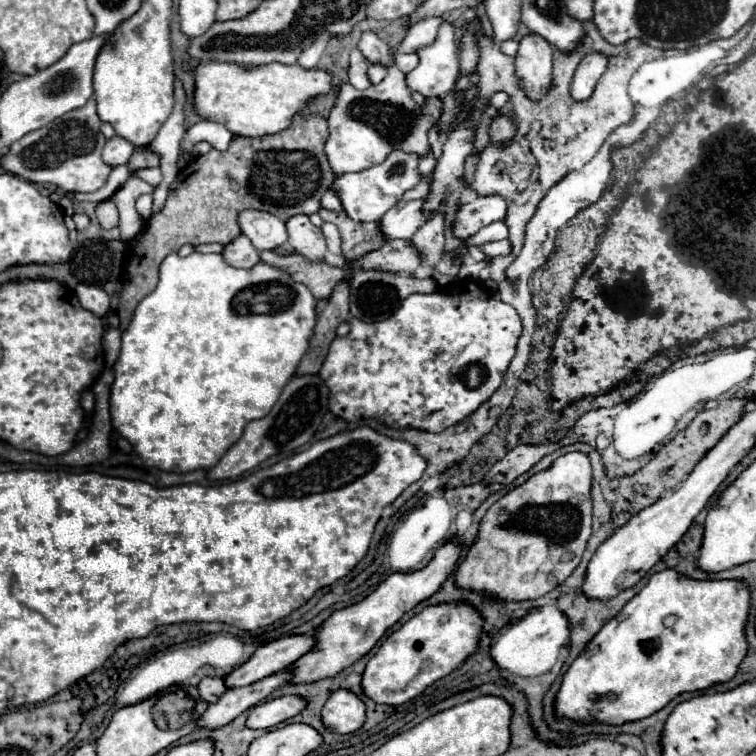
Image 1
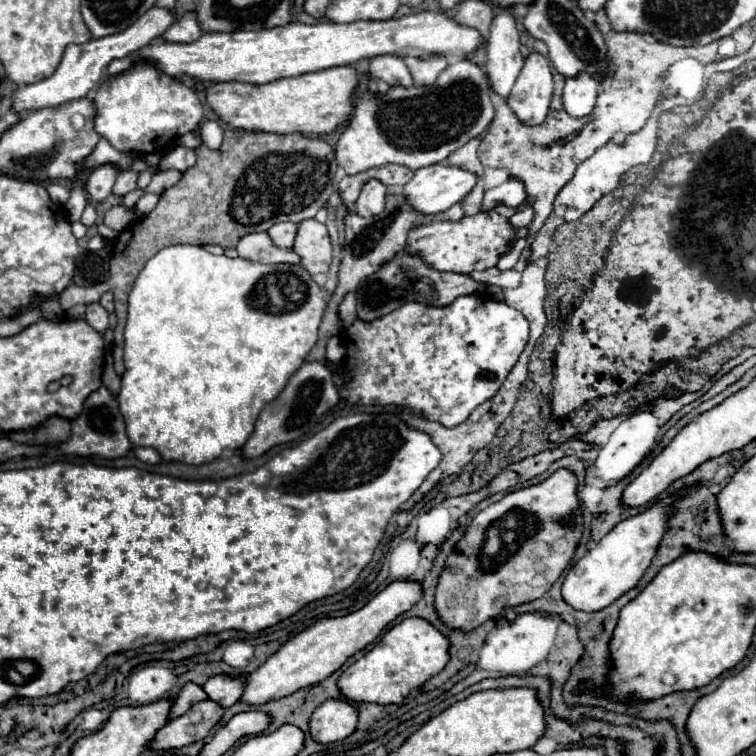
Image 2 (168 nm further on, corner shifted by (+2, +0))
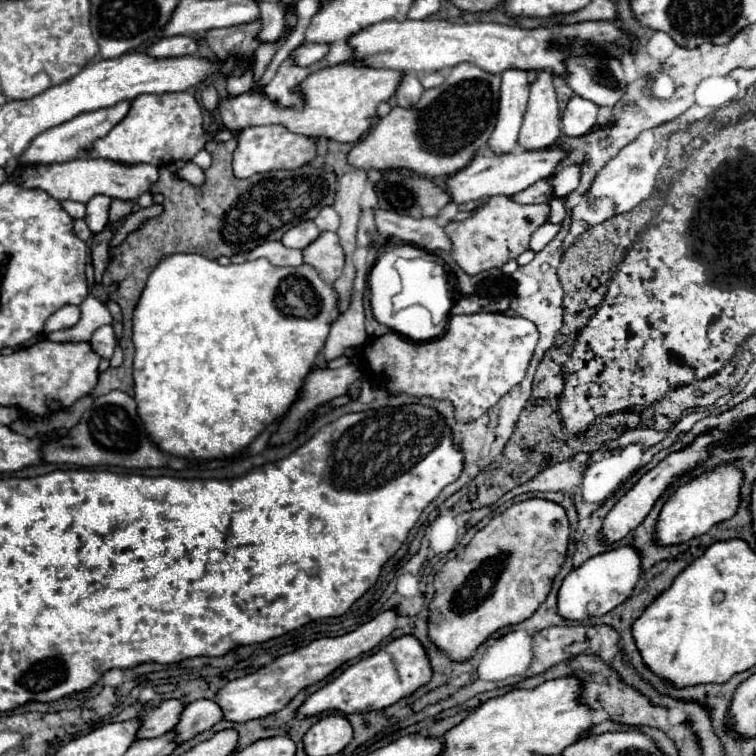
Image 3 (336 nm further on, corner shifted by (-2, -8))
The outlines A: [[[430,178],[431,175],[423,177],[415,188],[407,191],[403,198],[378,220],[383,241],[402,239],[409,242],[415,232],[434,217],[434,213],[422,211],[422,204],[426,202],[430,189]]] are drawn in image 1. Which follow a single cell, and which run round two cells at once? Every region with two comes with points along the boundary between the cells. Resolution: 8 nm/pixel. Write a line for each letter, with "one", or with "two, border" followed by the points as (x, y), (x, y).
A: one

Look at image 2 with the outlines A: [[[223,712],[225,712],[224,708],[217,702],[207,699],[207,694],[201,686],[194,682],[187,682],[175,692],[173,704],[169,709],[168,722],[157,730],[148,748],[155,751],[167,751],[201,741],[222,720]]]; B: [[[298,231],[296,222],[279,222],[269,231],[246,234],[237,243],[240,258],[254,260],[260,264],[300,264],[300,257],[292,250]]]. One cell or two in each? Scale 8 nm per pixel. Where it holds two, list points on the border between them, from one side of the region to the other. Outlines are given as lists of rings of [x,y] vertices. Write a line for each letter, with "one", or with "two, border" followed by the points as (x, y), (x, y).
A: two, border (206, 699), (197, 701), (180, 716), (168, 719)
B: two, border (267, 231), (266, 233), (275, 245), (291, 249)

